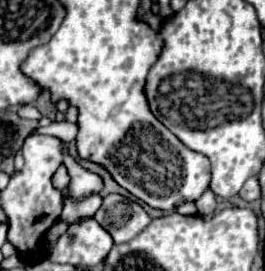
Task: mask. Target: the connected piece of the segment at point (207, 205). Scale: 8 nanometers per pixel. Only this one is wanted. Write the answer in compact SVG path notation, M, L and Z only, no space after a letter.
M209 188L209 191L205 191L199 201L195 201L195 205L197 205L197 209L199 209L199 211L197 211L199 215L203 215L203 217L205 217L205 215L213 215L217 207L216 196Z

